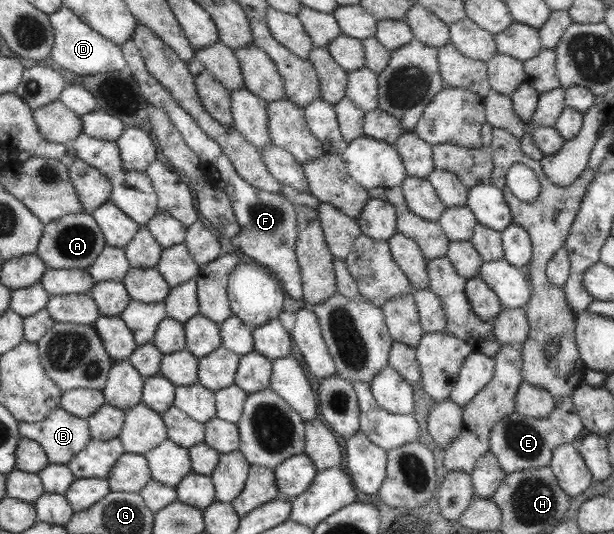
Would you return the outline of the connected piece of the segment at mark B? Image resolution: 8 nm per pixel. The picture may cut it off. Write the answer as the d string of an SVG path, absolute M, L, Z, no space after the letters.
M59 406L45 420L20 422L22 437L38 441L46 450L50 463L68 464L92 440L88 418L77 417Z

